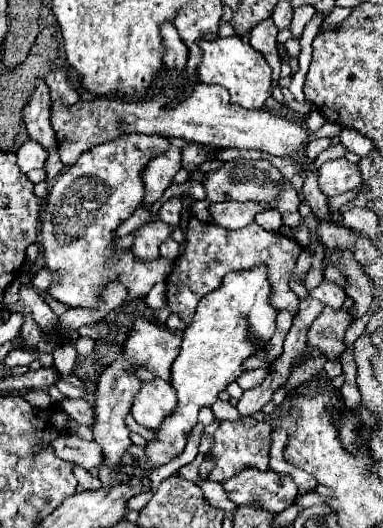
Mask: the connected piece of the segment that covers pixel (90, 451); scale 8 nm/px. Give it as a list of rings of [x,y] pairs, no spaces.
[[[75,435],[57,437],[53,441],[53,449],[61,459],[71,461],[87,471],[95,471],[103,463],[101,447],[97,447],[95,441],[85,441],[85,439],[79,439]]]

